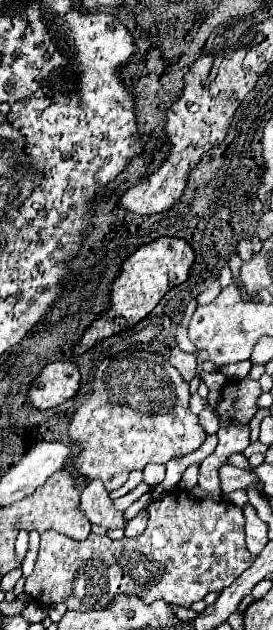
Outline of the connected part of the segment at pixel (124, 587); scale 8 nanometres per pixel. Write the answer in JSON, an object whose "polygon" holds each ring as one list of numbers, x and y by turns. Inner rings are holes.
{"polygon":[[173,489,163,501,157,501,149,509,149,525,139,537,123,537,111,541,107,535,89,535,89,541,69,541,61,533,43,533,39,557,35,561,33,573,25,579,25,593,43,605,65,603,69,611,91,611,105,609,117,595,137,595,143,603,153,603,163,599,171,605,189,609,195,601,201,601,211,591,221,591,229,587,245,569,255,561,245,545,245,517,243,509,229,501,195,499,189,491]]}

